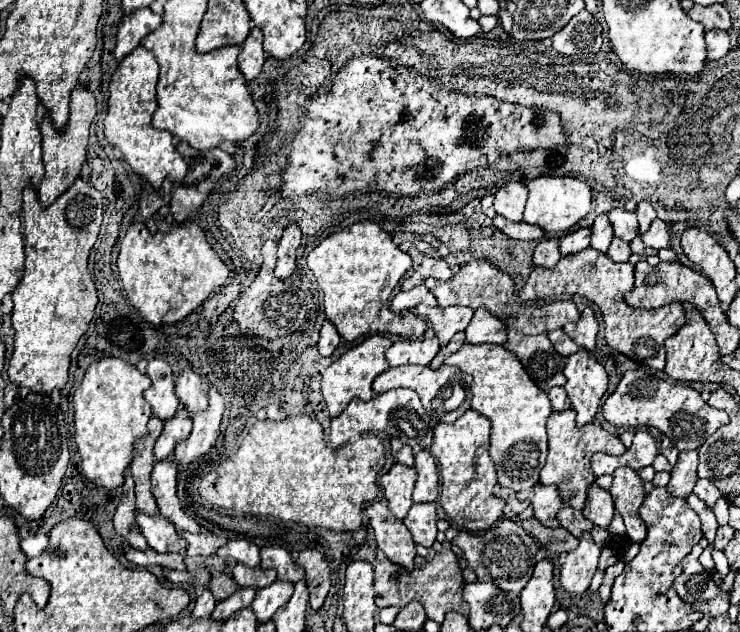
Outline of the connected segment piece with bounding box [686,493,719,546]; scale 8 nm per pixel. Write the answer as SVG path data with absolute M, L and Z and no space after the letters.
M694 493L690 494L686 501L690 508L699 515L702 523L703 536L709 541L710 546L712 546L719 527L713 511L708 508L706 504L704 504L704 502L702 502L702 500L700 500L700 498L698 498Z

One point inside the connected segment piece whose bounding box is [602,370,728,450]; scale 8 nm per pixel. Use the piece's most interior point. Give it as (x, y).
(678, 411)

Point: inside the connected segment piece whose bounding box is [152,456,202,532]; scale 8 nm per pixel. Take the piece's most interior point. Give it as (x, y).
(164, 474)

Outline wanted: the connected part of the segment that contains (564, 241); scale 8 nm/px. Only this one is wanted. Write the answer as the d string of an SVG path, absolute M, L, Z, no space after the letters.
M578 228L566 236L560 238L560 254L568 256L568 254L578 254L582 250L586 250L590 246L590 230L588 228Z

